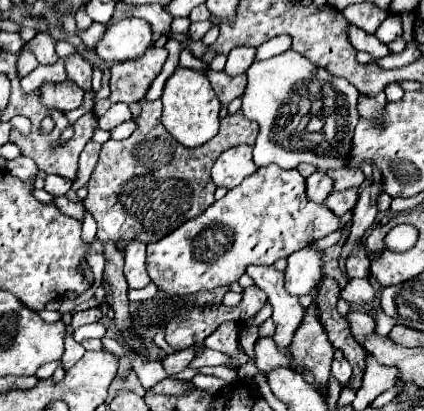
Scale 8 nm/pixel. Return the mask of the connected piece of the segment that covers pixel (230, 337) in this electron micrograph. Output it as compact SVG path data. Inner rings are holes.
M222 323L212 335L208 335L204 339L204 347L232 355L234 357L232 365L240 367L240 365L244 365L248 361L248 357L244 353L238 353L236 339L238 339L238 325L236 323Z

